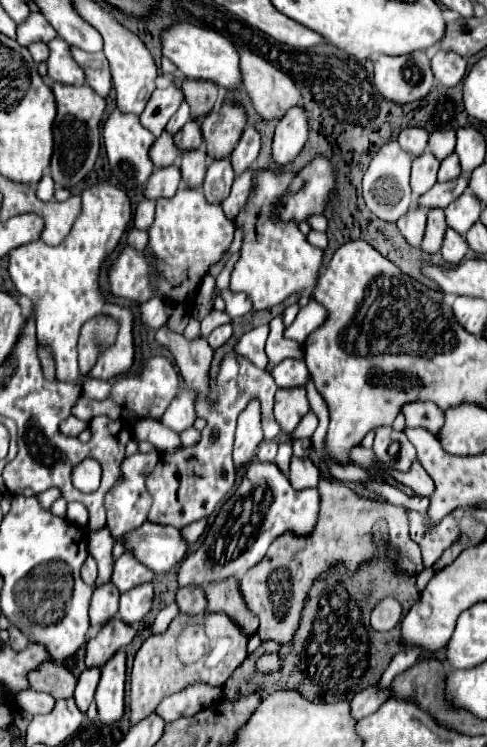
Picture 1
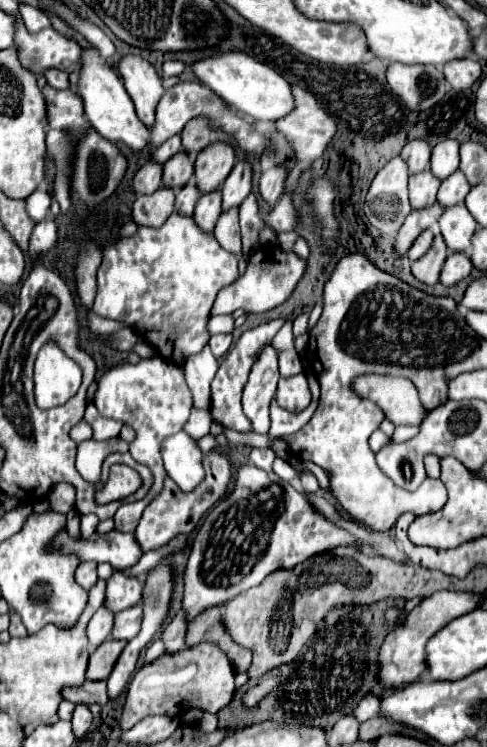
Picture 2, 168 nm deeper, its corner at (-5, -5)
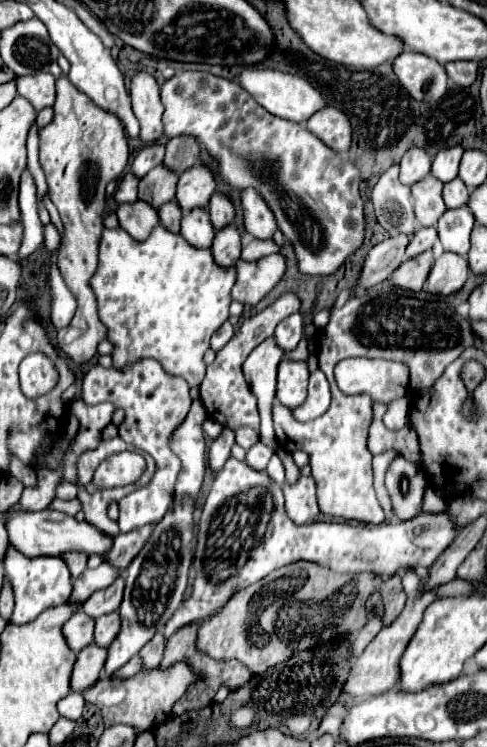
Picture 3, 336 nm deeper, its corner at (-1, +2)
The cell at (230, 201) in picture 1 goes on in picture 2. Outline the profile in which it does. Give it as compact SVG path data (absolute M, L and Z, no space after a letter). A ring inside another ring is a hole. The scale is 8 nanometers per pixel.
M235 206L233 210L227 210L219 216L219 222L213 230L217 242L233 252L233 254L241 254L241 236L239 236L239 208Z

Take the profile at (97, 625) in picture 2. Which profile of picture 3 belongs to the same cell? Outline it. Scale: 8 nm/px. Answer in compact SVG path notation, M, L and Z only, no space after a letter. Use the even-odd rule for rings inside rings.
M81 609L63 625L63 635L65 635L65 643L69 643L69 649L79 653L83 647L87 647L93 641L93 627L95 621L81 613Z

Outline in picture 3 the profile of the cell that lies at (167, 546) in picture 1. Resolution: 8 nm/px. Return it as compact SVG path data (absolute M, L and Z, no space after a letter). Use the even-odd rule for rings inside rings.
M43 509L43 511L7 511L5 513L5 529L9 533L9 543L21 551L27 557L39 557L39 555L61 555L65 551L85 551L85 553L97 553L101 555L111 547L111 537L103 535L95 527L91 527L87 521L79 523L75 517L69 517L55 509Z

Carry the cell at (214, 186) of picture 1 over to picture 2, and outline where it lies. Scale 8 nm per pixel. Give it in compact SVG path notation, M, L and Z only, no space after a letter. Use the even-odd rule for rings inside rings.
M221 188L213 190L213 194L203 194L195 206L195 222L207 232L213 230L217 224L217 218L221 216Z

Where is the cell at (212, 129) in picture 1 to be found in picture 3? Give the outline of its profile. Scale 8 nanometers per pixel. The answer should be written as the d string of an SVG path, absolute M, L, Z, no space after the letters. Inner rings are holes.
M197 165L179 175L177 203L181 211L193 211L193 207L207 209L213 193L215 193L215 179L207 167Z

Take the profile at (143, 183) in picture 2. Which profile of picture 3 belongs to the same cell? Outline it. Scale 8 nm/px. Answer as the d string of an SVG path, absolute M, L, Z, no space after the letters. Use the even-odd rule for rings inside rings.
M127 173L123 177L123 181L119 183L115 195L113 195L115 203L121 205L121 203L133 203L133 201L137 201L137 183L139 183L139 179L133 177L131 173Z

